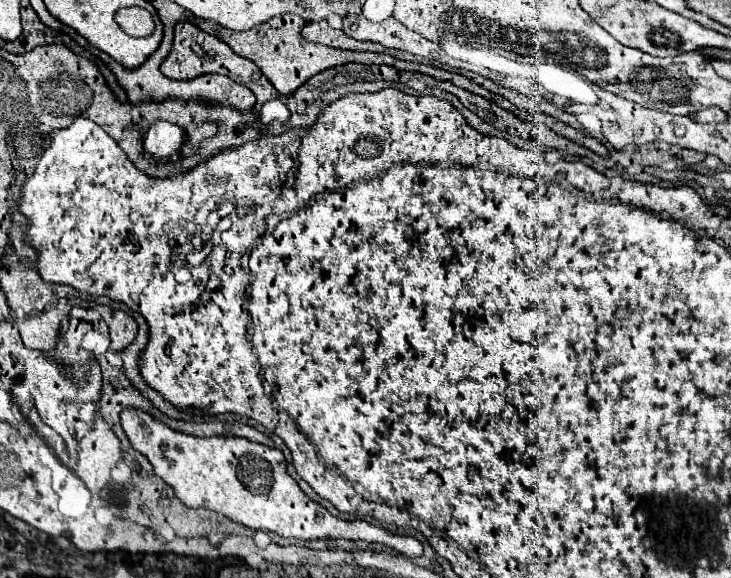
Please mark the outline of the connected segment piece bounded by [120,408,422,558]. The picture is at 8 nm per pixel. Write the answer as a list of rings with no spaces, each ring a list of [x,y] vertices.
[[[126,408],[120,414],[120,424],[130,446],[148,458],[154,474],[172,486],[176,498],[188,508],[206,508],[248,528],[274,532],[284,538],[346,538],[378,542],[408,558],[422,556],[422,544],[412,536],[390,534],[382,526],[374,526],[366,520],[340,520],[324,506],[312,502],[286,472],[286,460],[278,448],[254,444],[238,436],[188,436],[170,430],[146,412],[134,408]]]

